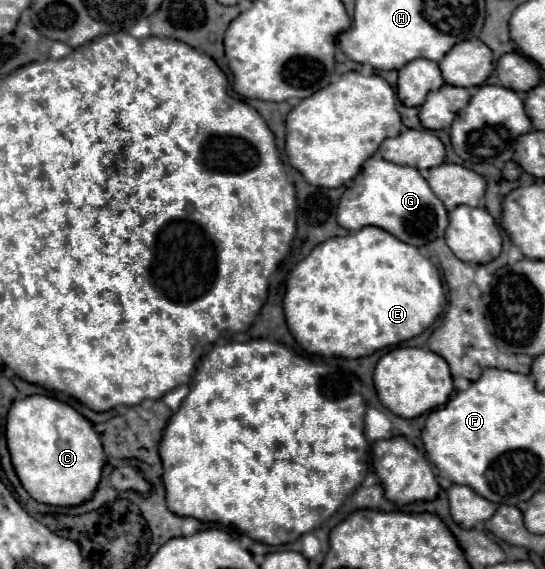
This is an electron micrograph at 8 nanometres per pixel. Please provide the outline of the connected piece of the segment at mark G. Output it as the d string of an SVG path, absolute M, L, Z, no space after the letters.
M368 158L354 178L354 184L346 188L338 204L338 224L346 230L360 230L364 226L378 226L392 236L412 246L424 246L440 236L448 226L448 210L432 194L428 182L416 168L396 166L382 158Z

